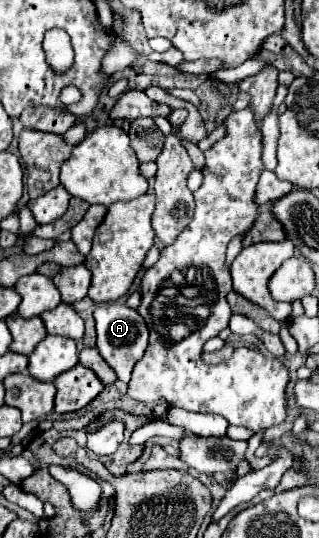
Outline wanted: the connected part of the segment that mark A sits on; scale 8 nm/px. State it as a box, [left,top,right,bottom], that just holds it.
[94,302,148,384]

